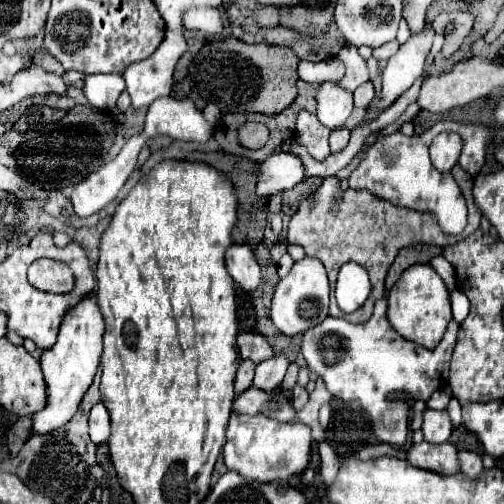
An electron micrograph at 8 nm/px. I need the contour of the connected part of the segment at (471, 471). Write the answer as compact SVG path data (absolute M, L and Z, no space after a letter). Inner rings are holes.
M459 452L459 464L461 464L461 472L469 478L475 478L481 474L483 464L481 464L481 456L477 452Z

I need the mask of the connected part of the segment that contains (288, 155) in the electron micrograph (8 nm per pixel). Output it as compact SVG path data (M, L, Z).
M279 152L261 162L257 194L273 196L281 190L291 190L295 184L305 180L303 160L293 152Z

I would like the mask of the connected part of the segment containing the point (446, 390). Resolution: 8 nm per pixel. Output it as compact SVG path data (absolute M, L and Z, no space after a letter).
M443 386L439 388L439 392L435 392L435 396L431 396L431 404L427 404L427 408L435 408L435 410L445 410L449 400L451 400L451 388Z

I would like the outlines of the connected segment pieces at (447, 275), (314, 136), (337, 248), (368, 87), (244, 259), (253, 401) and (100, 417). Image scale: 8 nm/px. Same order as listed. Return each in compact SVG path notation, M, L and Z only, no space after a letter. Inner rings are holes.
M437 256L431 260L431 266L435 268L435 272L441 276L441 280L445 282L447 290L451 292L453 288L457 288L457 280L455 280L455 268L451 266L451 262L447 262L443 256Z
M307 110L299 112L299 116L297 116L297 128L295 128L295 138L319 162L329 156L329 136L331 136L331 130L325 128L317 120L315 114L311 114Z
M453 166L451 170L455 182L459 184L465 200L467 200L467 208L469 208L469 224L463 230L461 236L445 236L441 232L441 228L437 226L435 218L431 216L423 216L425 220L419 222L419 212L409 210L409 208L399 208L393 206L391 202L379 200L377 196L373 196L367 190L353 190L347 188L345 192L341 192L341 180L337 176L325 178L323 184L307 198L299 204L299 210L291 216L289 220L289 234L287 240L291 244L301 244L305 248L305 254L311 258L317 258L323 262L327 276L329 276L329 284L331 290L335 288L335 280L337 280L337 272L345 262L357 262L361 264L369 278L371 278L371 296L365 302L363 308L359 308L353 314L341 314L335 298L331 298L331 310L329 314L335 318L343 318L347 322L359 324L359 322L367 322L373 314L373 304L375 300L385 296L385 276L387 270L391 266L391 262L395 260L397 252L405 246L413 246L413 244L437 244L437 246L451 246L457 244L457 240L467 238L469 234L473 234L479 228L479 220L481 214L475 208L473 202L473 176L467 174L461 166Z
M365 82L363 86L359 86L359 88L355 90L353 96L355 96L355 106L357 106L357 108L367 108L369 102L373 100L373 96L375 96L373 84L371 84L371 82Z
M233 244L225 254L225 264L227 264L227 272L231 274L231 278L245 292L253 292L253 290L259 288L261 268L259 268L259 264L255 260L255 254L251 252L249 246Z
M255 386L245 390L233 400L235 414L249 414L249 416L267 416L279 422L291 422L295 418L295 410L291 408L289 400L279 392L263 392Z
M99 402L91 408L91 416L89 416L89 434L91 440L95 444L103 444L109 438L111 432L111 424L109 424L109 412L107 408Z

